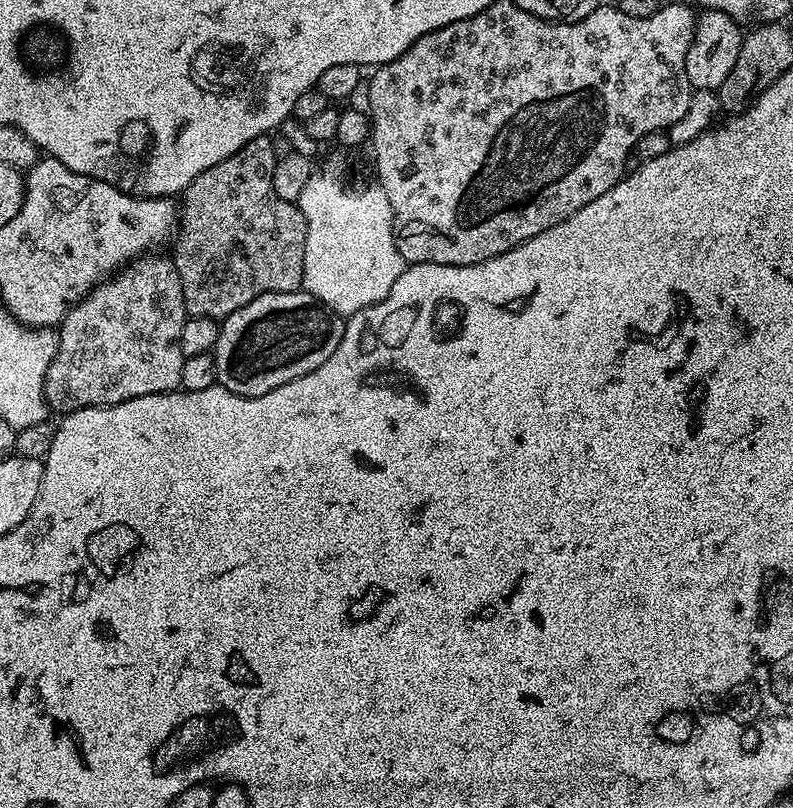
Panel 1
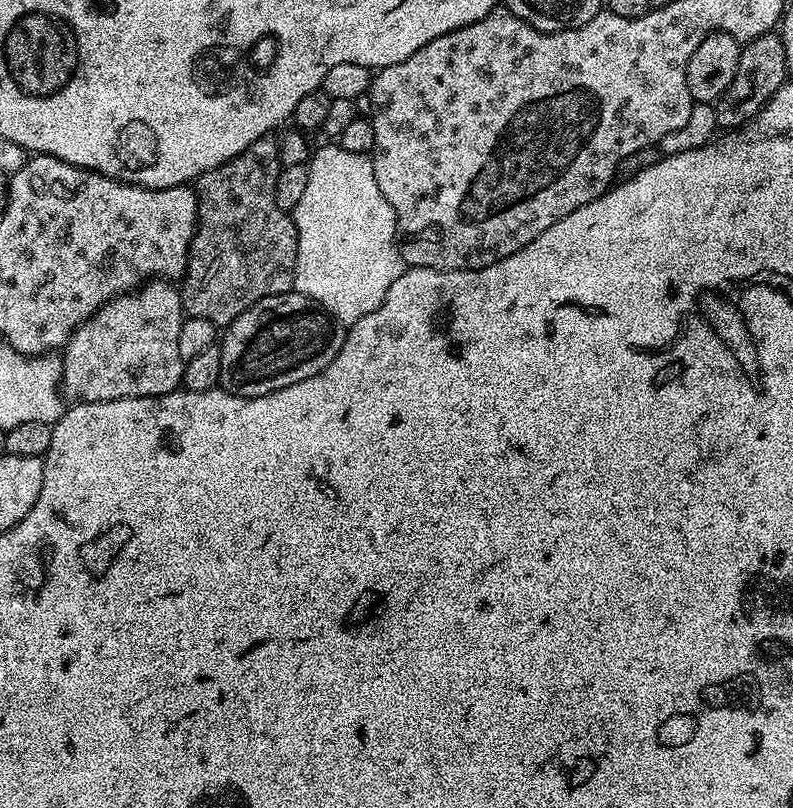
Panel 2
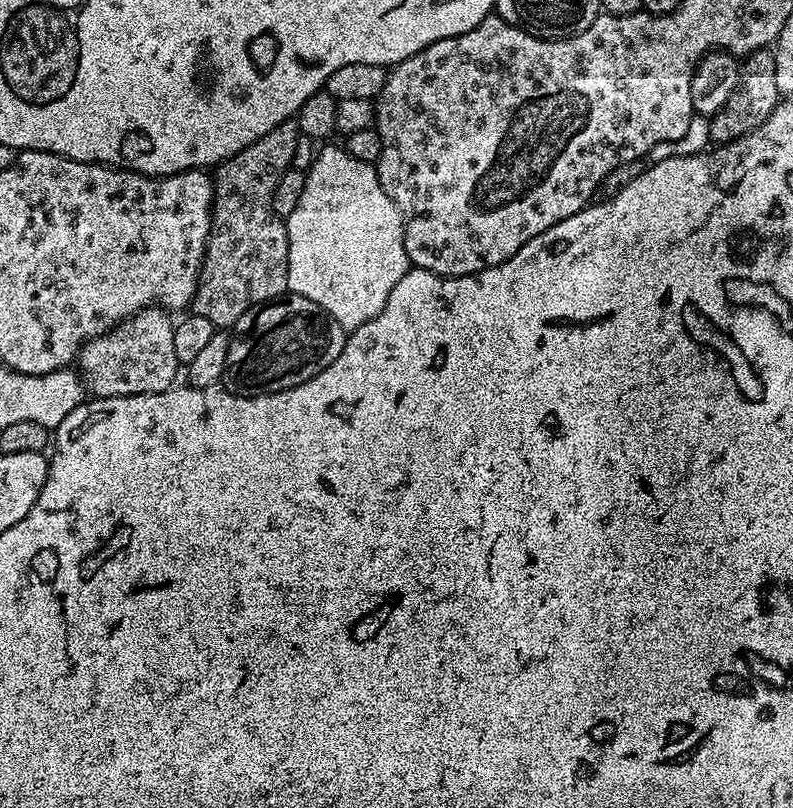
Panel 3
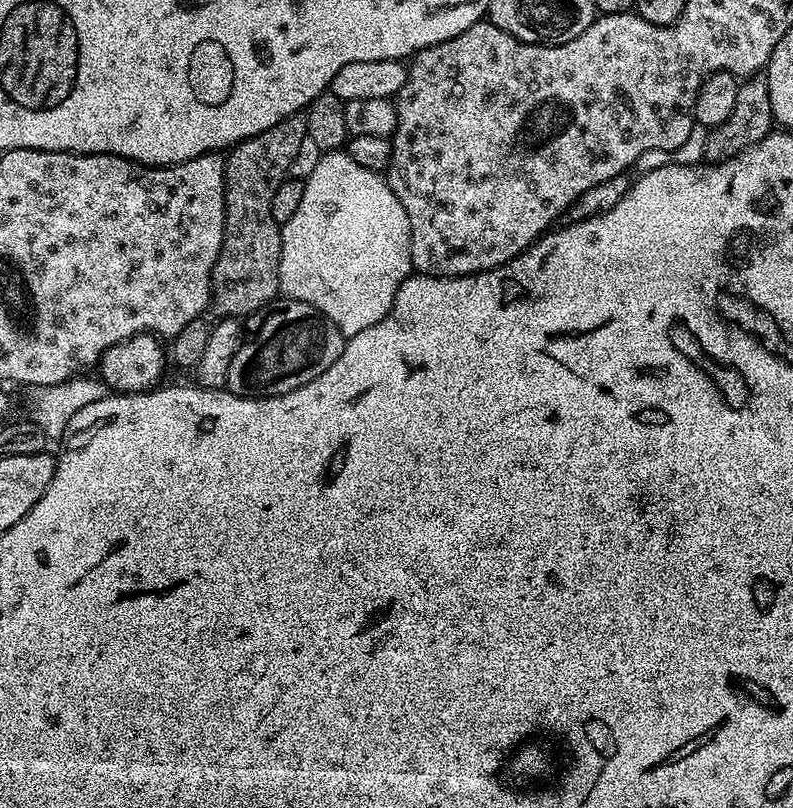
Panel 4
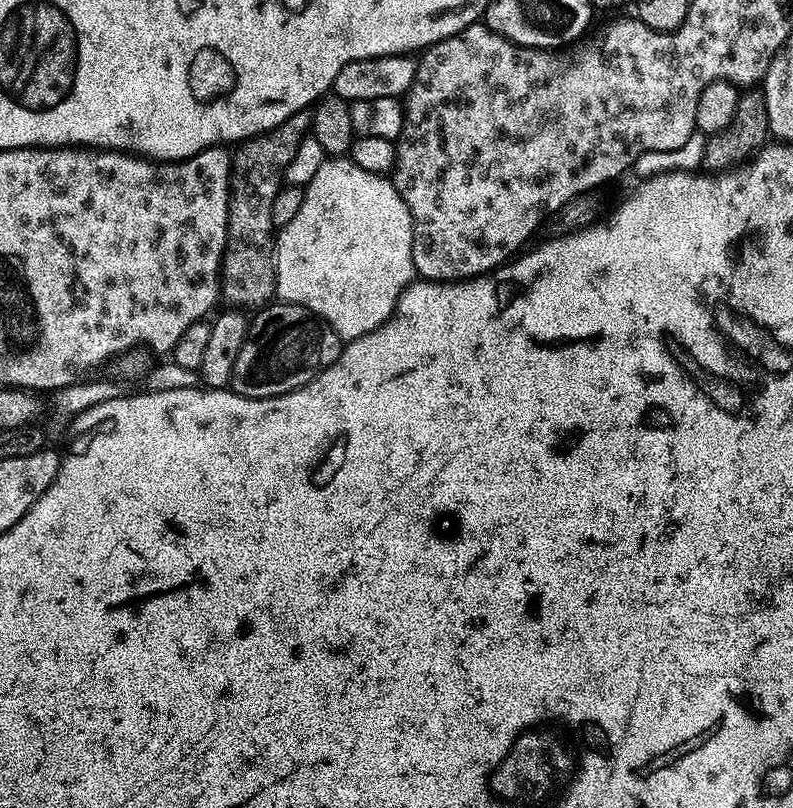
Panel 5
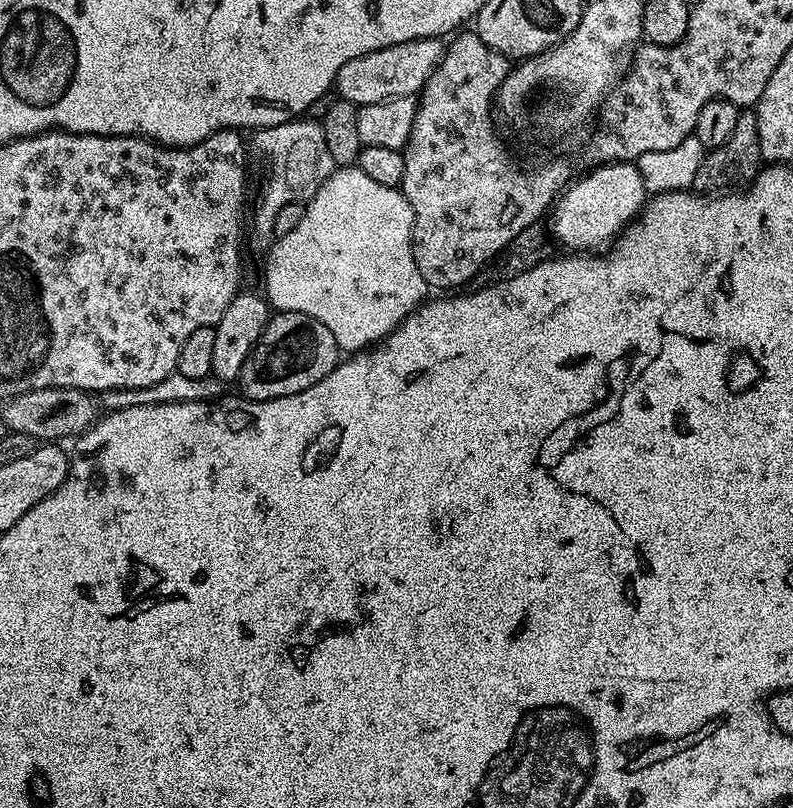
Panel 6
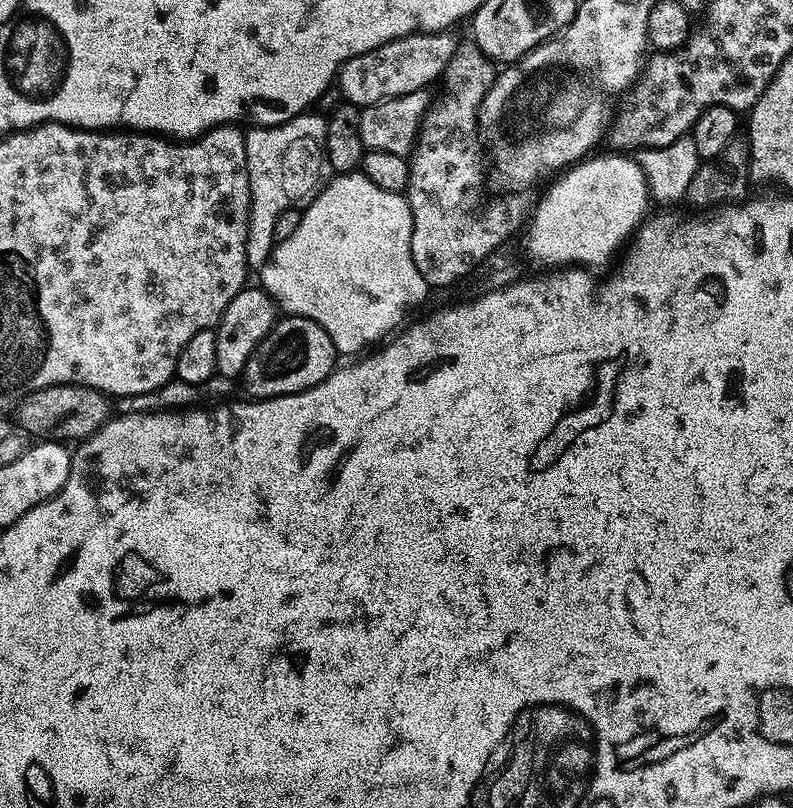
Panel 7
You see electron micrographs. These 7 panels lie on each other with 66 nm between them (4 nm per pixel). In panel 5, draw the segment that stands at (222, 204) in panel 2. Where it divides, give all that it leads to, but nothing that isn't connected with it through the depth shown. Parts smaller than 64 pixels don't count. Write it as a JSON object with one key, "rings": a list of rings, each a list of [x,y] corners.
{"rings":[[[314,107],[303,108],[265,135],[253,136],[235,149],[232,187],[228,194],[228,241],[224,247],[222,265],[222,296],[232,303],[229,305],[244,310],[255,309],[267,305],[276,296],[274,229],[270,206],[274,206],[274,198],[280,192],[290,158],[294,158],[313,122]]]}

